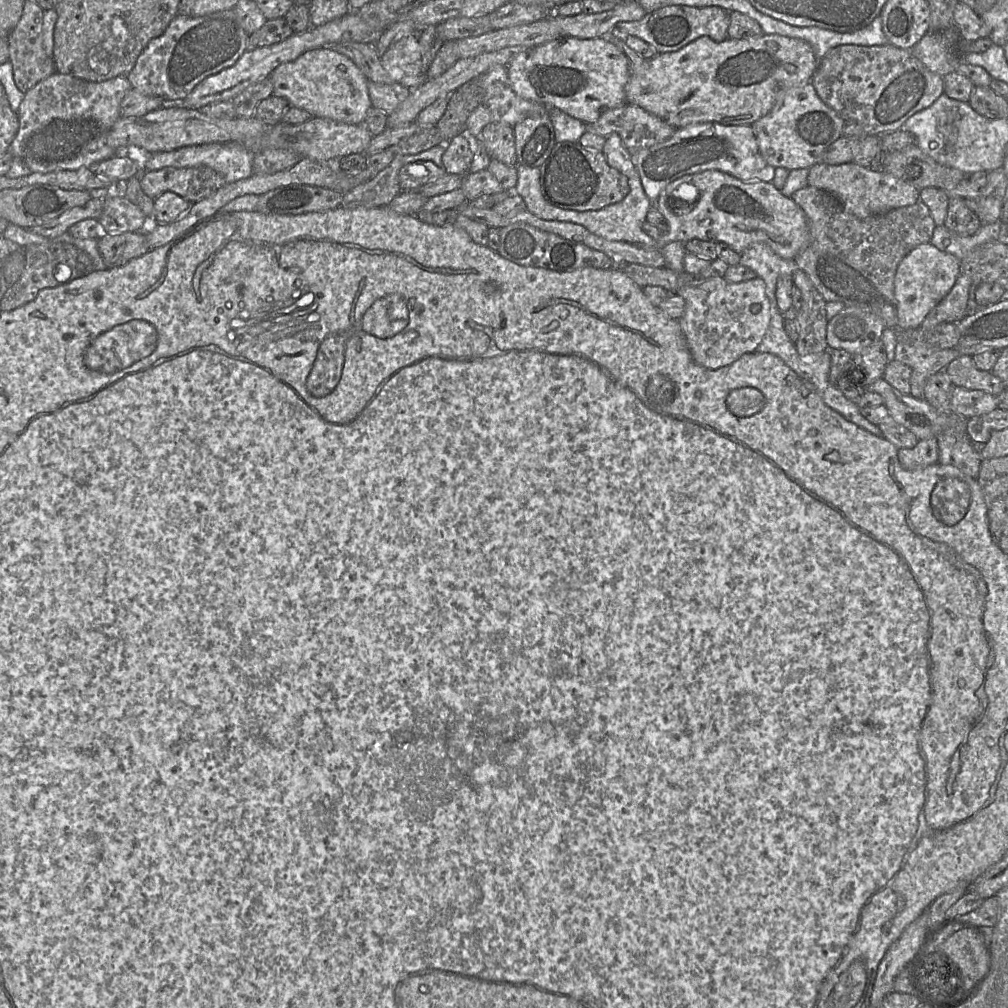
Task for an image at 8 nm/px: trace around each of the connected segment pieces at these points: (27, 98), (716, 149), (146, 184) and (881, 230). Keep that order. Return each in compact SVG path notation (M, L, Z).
M51 74L25 93L17 112L19 129L9 152L21 158L30 172L48 173L93 168L125 150L133 156L165 151L160 123L122 117L120 104L131 89L126 76L89 82L68 74Z
M706 122L677 129L664 142L641 149L633 155L642 187L653 203L671 182L685 175L718 170L742 181L772 182L775 168L761 156L751 125L722 125Z
M196 166L142 171L140 184L144 193L153 199L164 192L174 192L194 204L214 195L226 182L212 168Z
M811 186L797 190L791 199L803 210L807 219L810 241L794 261L810 278L826 302L838 301L846 307L856 307L881 317L887 328L897 329L897 301L894 294L894 279L901 260L915 247L930 243L936 227L928 207L918 200L913 205L888 212L858 218L848 213L841 201L833 194Z

